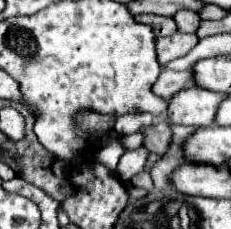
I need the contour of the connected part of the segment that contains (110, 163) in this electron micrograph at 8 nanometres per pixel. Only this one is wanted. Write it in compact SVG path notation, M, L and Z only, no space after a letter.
M120 137L118 139L112 139L108 145L102 147L102 153L98 153L98 161L102 161L108 169L114 169L116 171L116 165L118 165L118 161L120 161L120 157L122 157L124 151L126 149L122 147Z

